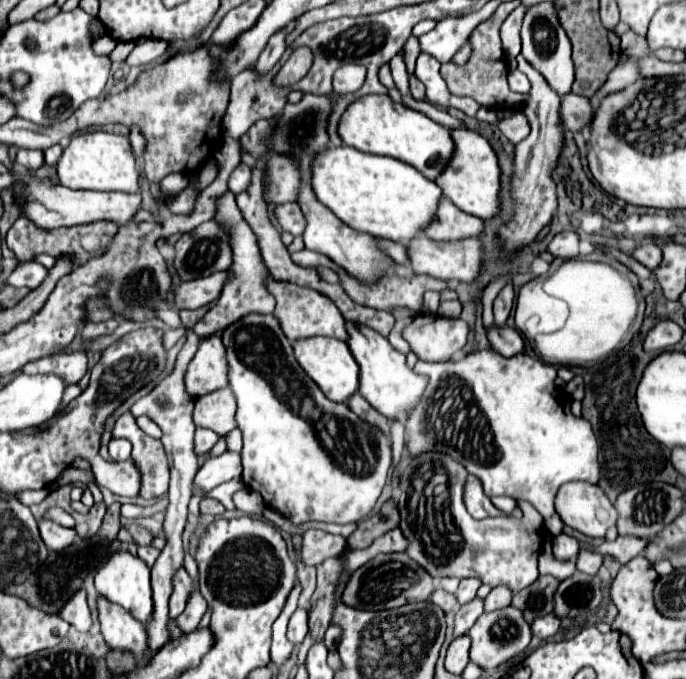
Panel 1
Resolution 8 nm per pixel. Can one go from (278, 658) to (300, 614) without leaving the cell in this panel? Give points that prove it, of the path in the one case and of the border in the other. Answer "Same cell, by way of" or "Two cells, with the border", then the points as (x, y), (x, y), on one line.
Two cells, with the border (294, 647), (294, 644), (291, 644), (291, 642), (287, 640), (286, 633), (289, 620), (291, 619), (291, 616), (295, 613), (295, 610), (298, 607)

